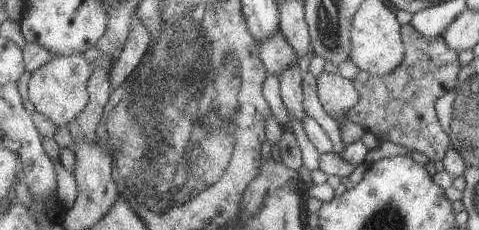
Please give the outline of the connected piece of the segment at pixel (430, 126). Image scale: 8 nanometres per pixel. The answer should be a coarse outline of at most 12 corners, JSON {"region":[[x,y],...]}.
{"region":[[402,26],[406,58],[360,70],[345,117],[381,143],[441,162],[453,143],[438,99],[458,82],[443,35]]}

